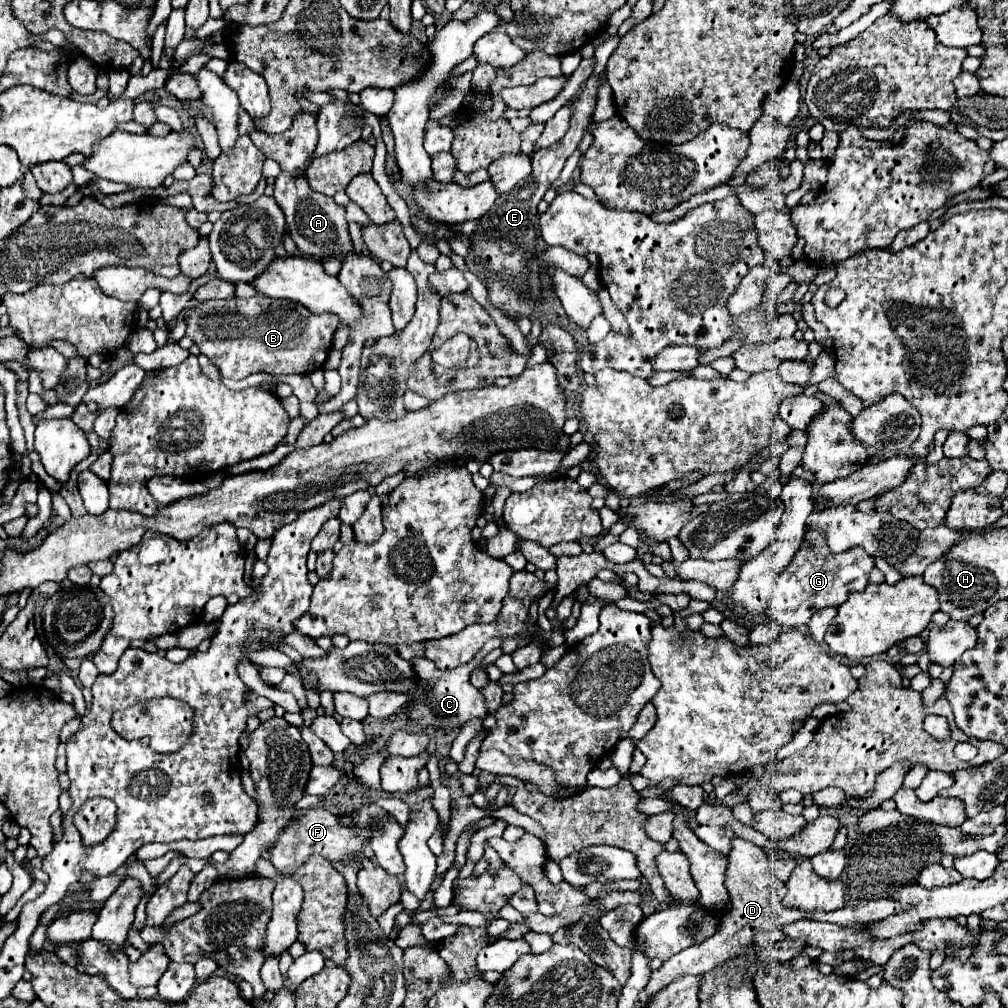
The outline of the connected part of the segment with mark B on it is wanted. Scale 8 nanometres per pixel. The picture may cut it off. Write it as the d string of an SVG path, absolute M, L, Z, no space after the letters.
M263 294L253 298L229 298L229 300L205 300L185 314L187 330L185 334L199 346L201 354L205 354L225 378L241 380L255 372L271 372L271 374L309 374L315 368L321 368L329 350L331 336L337 330L337 316L331 314L311 314L303 304L291 300L275 300Z

